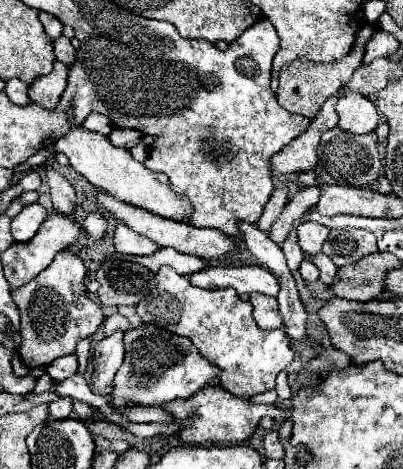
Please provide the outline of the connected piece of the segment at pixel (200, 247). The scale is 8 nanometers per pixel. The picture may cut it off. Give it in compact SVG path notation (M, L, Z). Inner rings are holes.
M100 190L100 196L98 196L98 202L102 204L102 208L106 212L110 212L114 218L122 220L126 226L130 226L134 232L142 234L142 236L148 236L152 242L156 242L158 246L170 246L182 254L194 254L198 258L204 258L204 260L212 260L212 258L230 258L238 252L238 242L234 238L230 238L228 234L220 232L220 230L208 230L208 228L196 228L192 224L186 224L186 222L176 222L176 220L164 220L156 214L148 214L140 208L132 208L130 204L124 204L120 200L116 200L114 196L108 196L106 192Z

